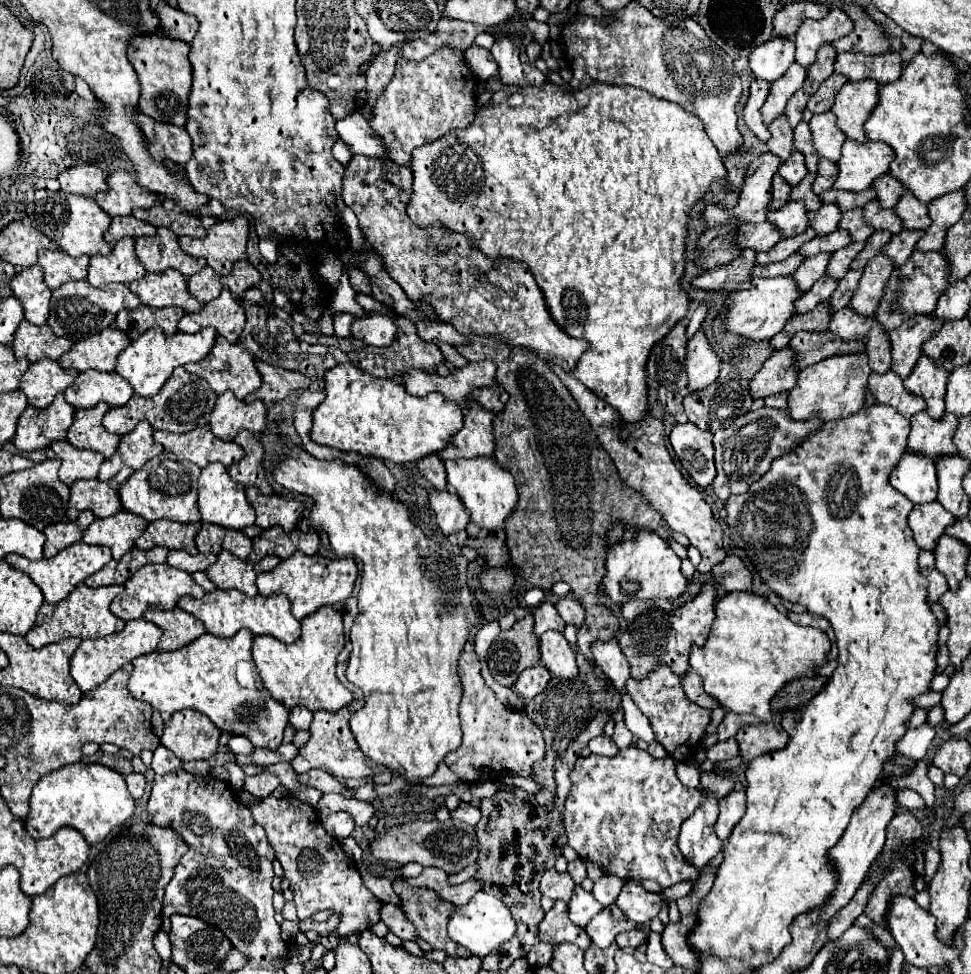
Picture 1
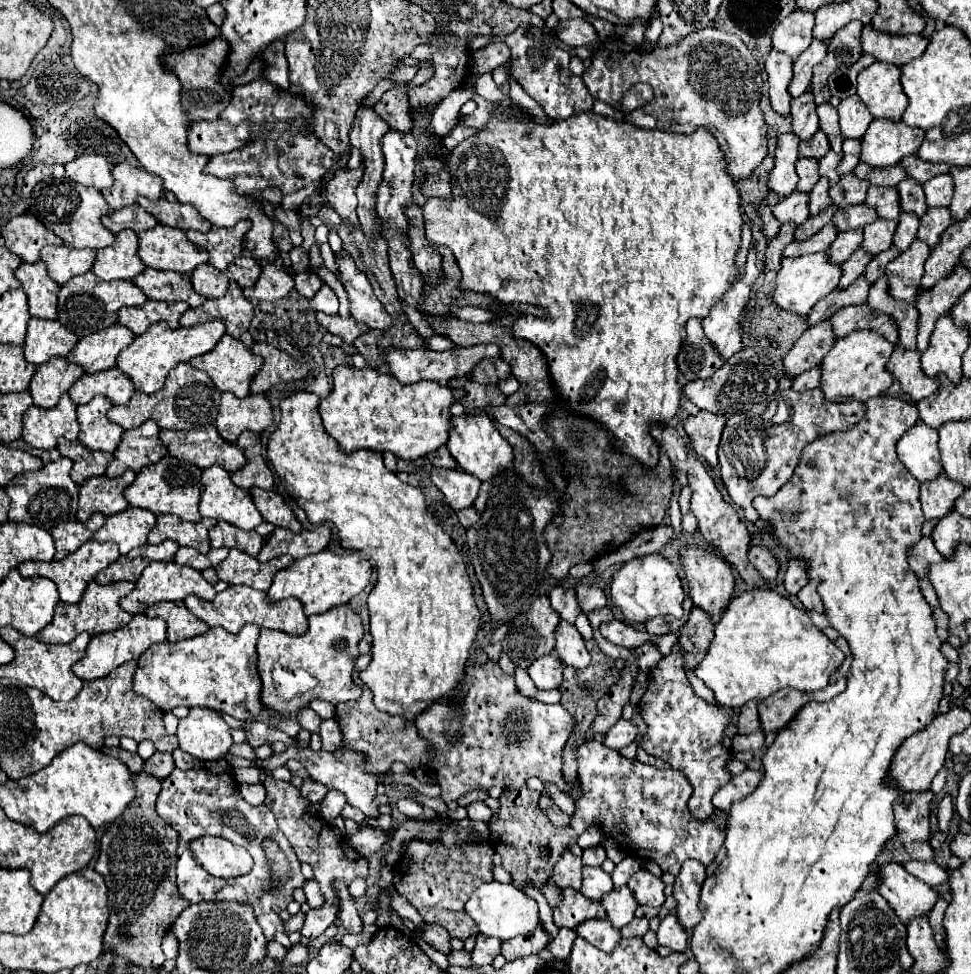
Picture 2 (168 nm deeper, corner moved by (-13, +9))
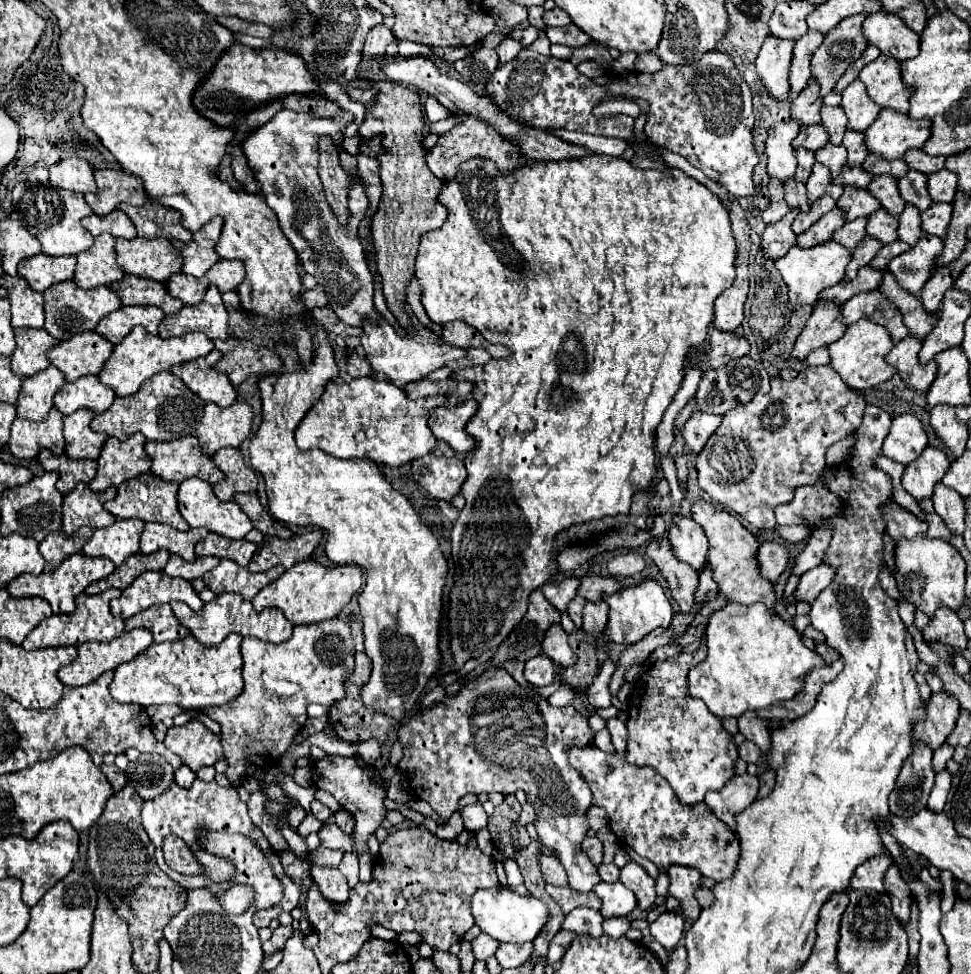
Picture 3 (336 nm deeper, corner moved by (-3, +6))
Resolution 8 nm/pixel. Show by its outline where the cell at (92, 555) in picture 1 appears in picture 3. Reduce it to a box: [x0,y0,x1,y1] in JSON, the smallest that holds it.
[8,553,114,613]

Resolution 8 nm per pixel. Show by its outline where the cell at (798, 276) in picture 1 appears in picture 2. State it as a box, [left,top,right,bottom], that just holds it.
[828,228,862,262]

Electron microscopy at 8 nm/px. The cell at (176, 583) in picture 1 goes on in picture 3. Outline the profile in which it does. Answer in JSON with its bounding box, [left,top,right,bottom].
[110,571,204,619]

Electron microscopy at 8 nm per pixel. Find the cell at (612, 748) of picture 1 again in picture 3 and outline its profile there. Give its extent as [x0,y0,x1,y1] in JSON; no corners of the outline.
[606,717,628,755]

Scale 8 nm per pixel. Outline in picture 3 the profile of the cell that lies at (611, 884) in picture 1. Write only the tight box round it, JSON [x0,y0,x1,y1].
[598,863,620,883]

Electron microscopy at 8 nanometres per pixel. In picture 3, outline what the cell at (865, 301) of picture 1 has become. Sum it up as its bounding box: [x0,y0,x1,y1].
[888,235,942,295]

